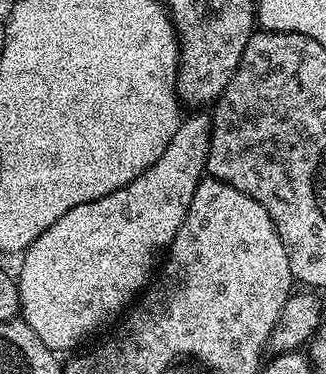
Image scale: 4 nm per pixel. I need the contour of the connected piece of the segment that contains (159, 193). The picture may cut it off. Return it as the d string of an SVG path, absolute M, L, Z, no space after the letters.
M205 113L190 115L193 116L190 119L188 116L177 128L175 137L167 145L163 157L155 161L155 165L135 177L135 181L95 201L87 201L83 205L67 209L67 213L63 213L63 217L59 217L59 221L55 221L55 225L44 231L23 253L22 259L25 260L21 263L21 275L19 271L17 279L21 294L20 318L31 329L35 329L39 341L43 341L43 345L50 347L54 353L77 349L72 347L79 346L104 323L111 322L113 318L116 320L146 290L145 282L148 281L149 274L150 279L154 274L153 262L156 261L157 254L160 251L162 254L173 242L191 205L191 197L195 197L195 189L206 174L211 119Z

